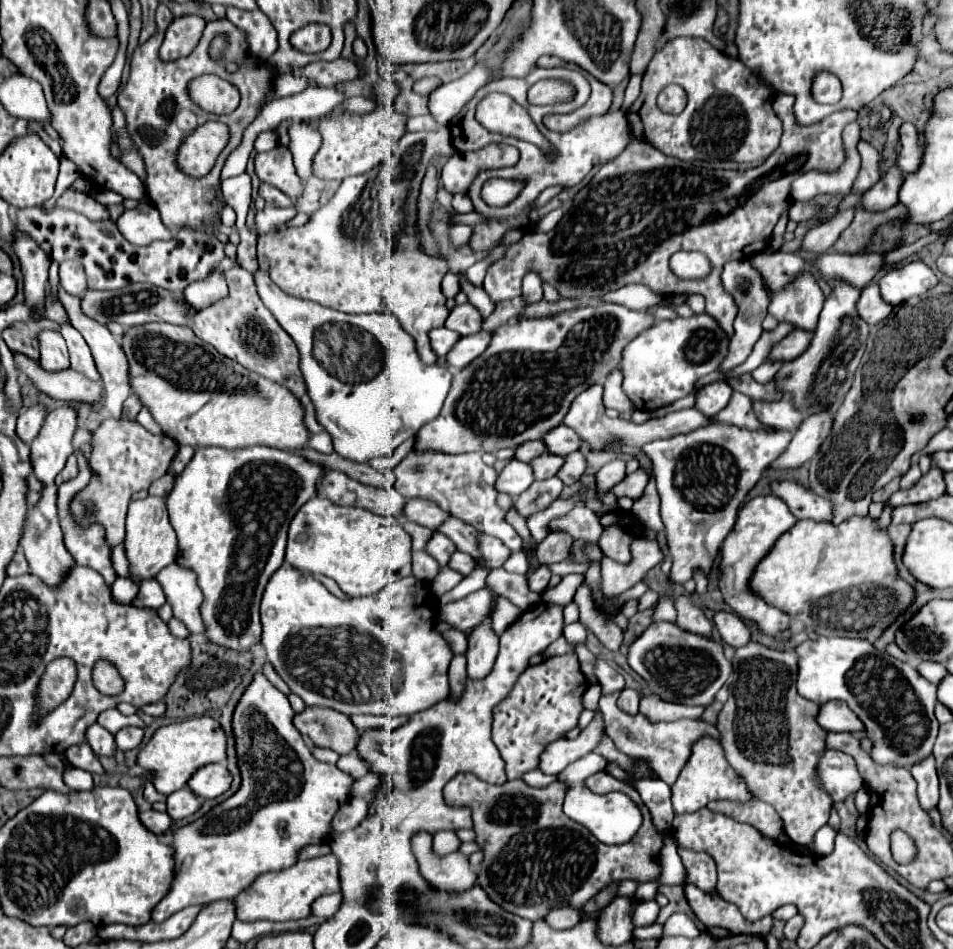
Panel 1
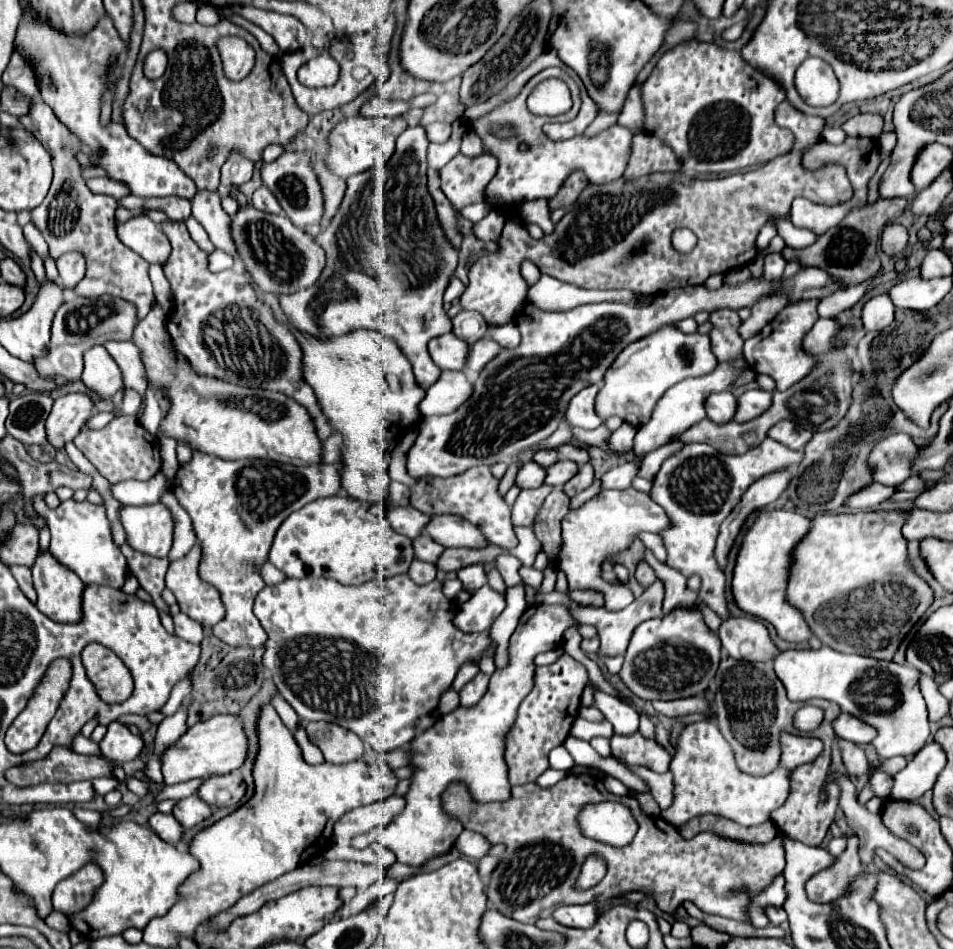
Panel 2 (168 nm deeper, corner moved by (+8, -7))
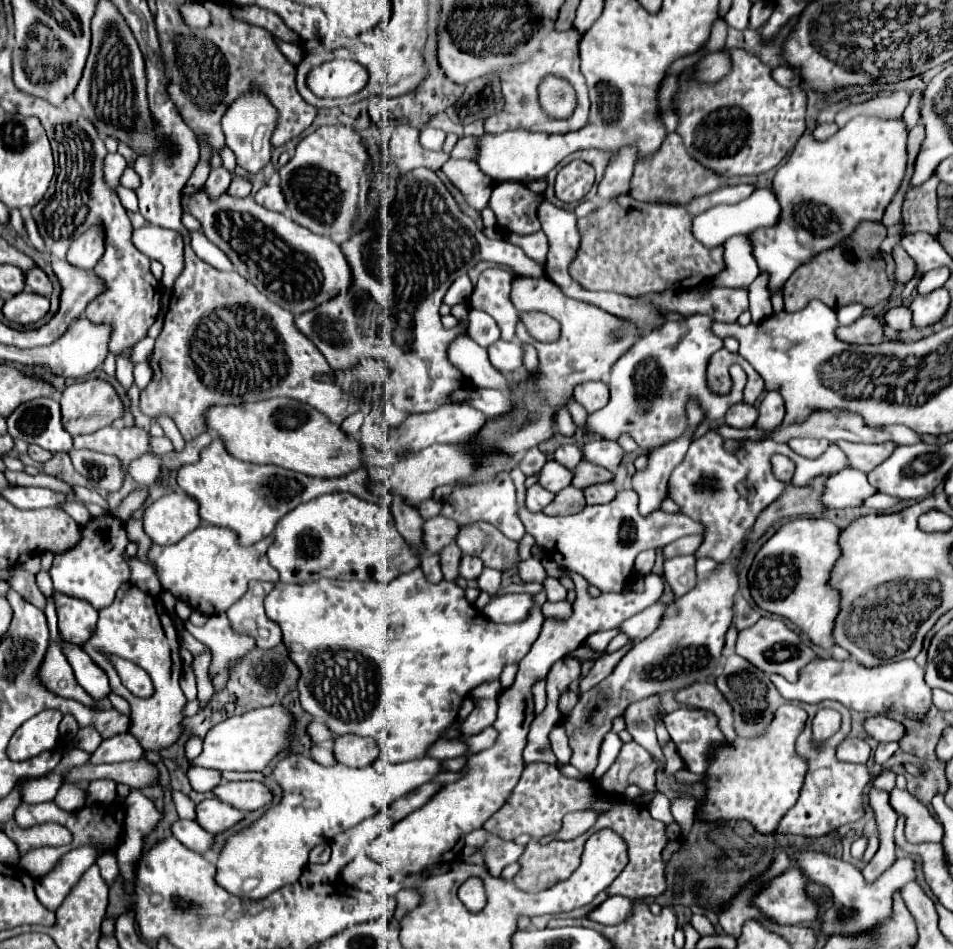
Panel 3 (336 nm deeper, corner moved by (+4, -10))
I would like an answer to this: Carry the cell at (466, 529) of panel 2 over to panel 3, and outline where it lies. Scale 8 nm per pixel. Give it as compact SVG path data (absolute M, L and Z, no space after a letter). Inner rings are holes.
M478 521L478 523L462 525L458 531L456 545L462 549L462 553L476 555L484 561L486 567L492 567L498 571L514 569L518 563L516 559L518 543L506 539L490 523Z

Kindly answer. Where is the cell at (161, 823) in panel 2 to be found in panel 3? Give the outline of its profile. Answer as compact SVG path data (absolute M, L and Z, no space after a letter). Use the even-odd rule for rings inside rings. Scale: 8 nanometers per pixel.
M178 819L172 823L172 835L188 849L196 851L196 853L204 853L210 845L212 845L212 835L208 831L204 831L196 821L186 821L186 819Z

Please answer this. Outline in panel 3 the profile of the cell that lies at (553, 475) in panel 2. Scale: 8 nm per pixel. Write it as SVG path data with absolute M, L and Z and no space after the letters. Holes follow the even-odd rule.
M584 461L584 463L578 463L578 467L574 467L574 479L572 479L570 485L578 487L578 489L586 489L594 483L606 483L606 481L612 481L610 471Z

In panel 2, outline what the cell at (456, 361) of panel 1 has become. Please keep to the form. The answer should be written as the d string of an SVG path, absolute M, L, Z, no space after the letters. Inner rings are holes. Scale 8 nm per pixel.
M484 336L482 340L478 340L472 348L470 348L470 360L466 366L466 374L468 376L476 376L482 372L482 368L494 360L494 356L500 354L500 344L494 342L490 336Z

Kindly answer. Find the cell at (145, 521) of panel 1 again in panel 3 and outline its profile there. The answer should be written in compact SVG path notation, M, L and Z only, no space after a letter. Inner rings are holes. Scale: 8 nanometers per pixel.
M172 491L142 513L144 533L156 545L174 545L200 525L198 503L184 491Z

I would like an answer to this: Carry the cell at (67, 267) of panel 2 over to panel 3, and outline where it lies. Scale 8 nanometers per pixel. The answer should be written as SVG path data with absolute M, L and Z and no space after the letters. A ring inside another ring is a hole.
M90 227L70 245L66 253L66 261L74 263L74 267L82 267L84 271L92 271L98 259L104 253L104 233L96 227Z

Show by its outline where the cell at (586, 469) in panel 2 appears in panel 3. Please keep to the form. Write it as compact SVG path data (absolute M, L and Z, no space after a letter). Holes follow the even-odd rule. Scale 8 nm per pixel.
M596 483L584 489L584 497L588 505L596 505L596 503L608 503L610 499L614 499L618 493L614 483Z

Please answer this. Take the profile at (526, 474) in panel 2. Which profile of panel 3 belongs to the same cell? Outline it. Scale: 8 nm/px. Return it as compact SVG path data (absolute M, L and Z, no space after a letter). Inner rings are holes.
M546 461L546 465L538 471L538 485L542 485L552 493L558 493L560 489L568 487L570 479L572 479L572 471L556 461Z

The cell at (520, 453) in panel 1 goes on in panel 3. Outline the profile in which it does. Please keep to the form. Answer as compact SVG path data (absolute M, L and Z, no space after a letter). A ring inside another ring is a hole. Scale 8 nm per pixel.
M562 445L554 451L554 461L562 463L564 467L574 469L582 461L582 451L576 445Z

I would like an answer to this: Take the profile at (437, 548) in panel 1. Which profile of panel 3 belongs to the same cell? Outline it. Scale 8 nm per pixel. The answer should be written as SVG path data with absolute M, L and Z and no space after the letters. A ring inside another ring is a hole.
M462 555L462 563L458 565L458 573L462 579L478 579L478 575L482 573L483 569L483 562L472 555Z

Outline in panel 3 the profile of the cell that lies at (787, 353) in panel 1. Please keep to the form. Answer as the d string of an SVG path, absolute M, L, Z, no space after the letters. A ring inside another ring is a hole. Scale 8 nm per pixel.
M862 315L856 323L848 327L838 327L836 335L850 345L878 345L884 341L882 321L874 319L872 315Z

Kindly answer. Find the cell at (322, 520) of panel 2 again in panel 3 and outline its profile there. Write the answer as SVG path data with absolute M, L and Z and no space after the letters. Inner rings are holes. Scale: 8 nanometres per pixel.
M350 493L324 495L310 503L298 505L286 517L282 517L274 529L274 543L268 549L270 563L278 569L282 583L304 583L314 579L358 579L358 581L384 581L396 579L400 573L412 571L420 565L418 553L402 539L394 527L392 513L378 503L356 499Z

